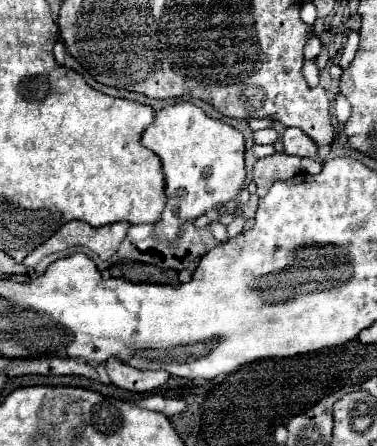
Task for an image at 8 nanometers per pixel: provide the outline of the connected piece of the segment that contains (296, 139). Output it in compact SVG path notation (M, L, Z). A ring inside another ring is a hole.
M288 127L284 131L284 151L288 155L298 155L298 157L316 157L316 143L312 139L308 139L308 135L298 129L298 127Z

